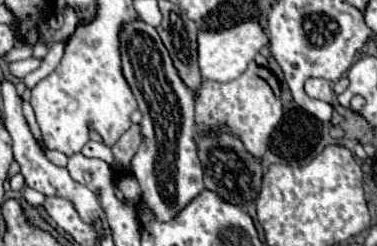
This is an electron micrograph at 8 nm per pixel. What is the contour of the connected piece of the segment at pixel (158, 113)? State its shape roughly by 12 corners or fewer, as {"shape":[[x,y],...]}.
{"shape":[[121,28],[131,170],[165,222],[205,188],[195,98],[157,30]]}

